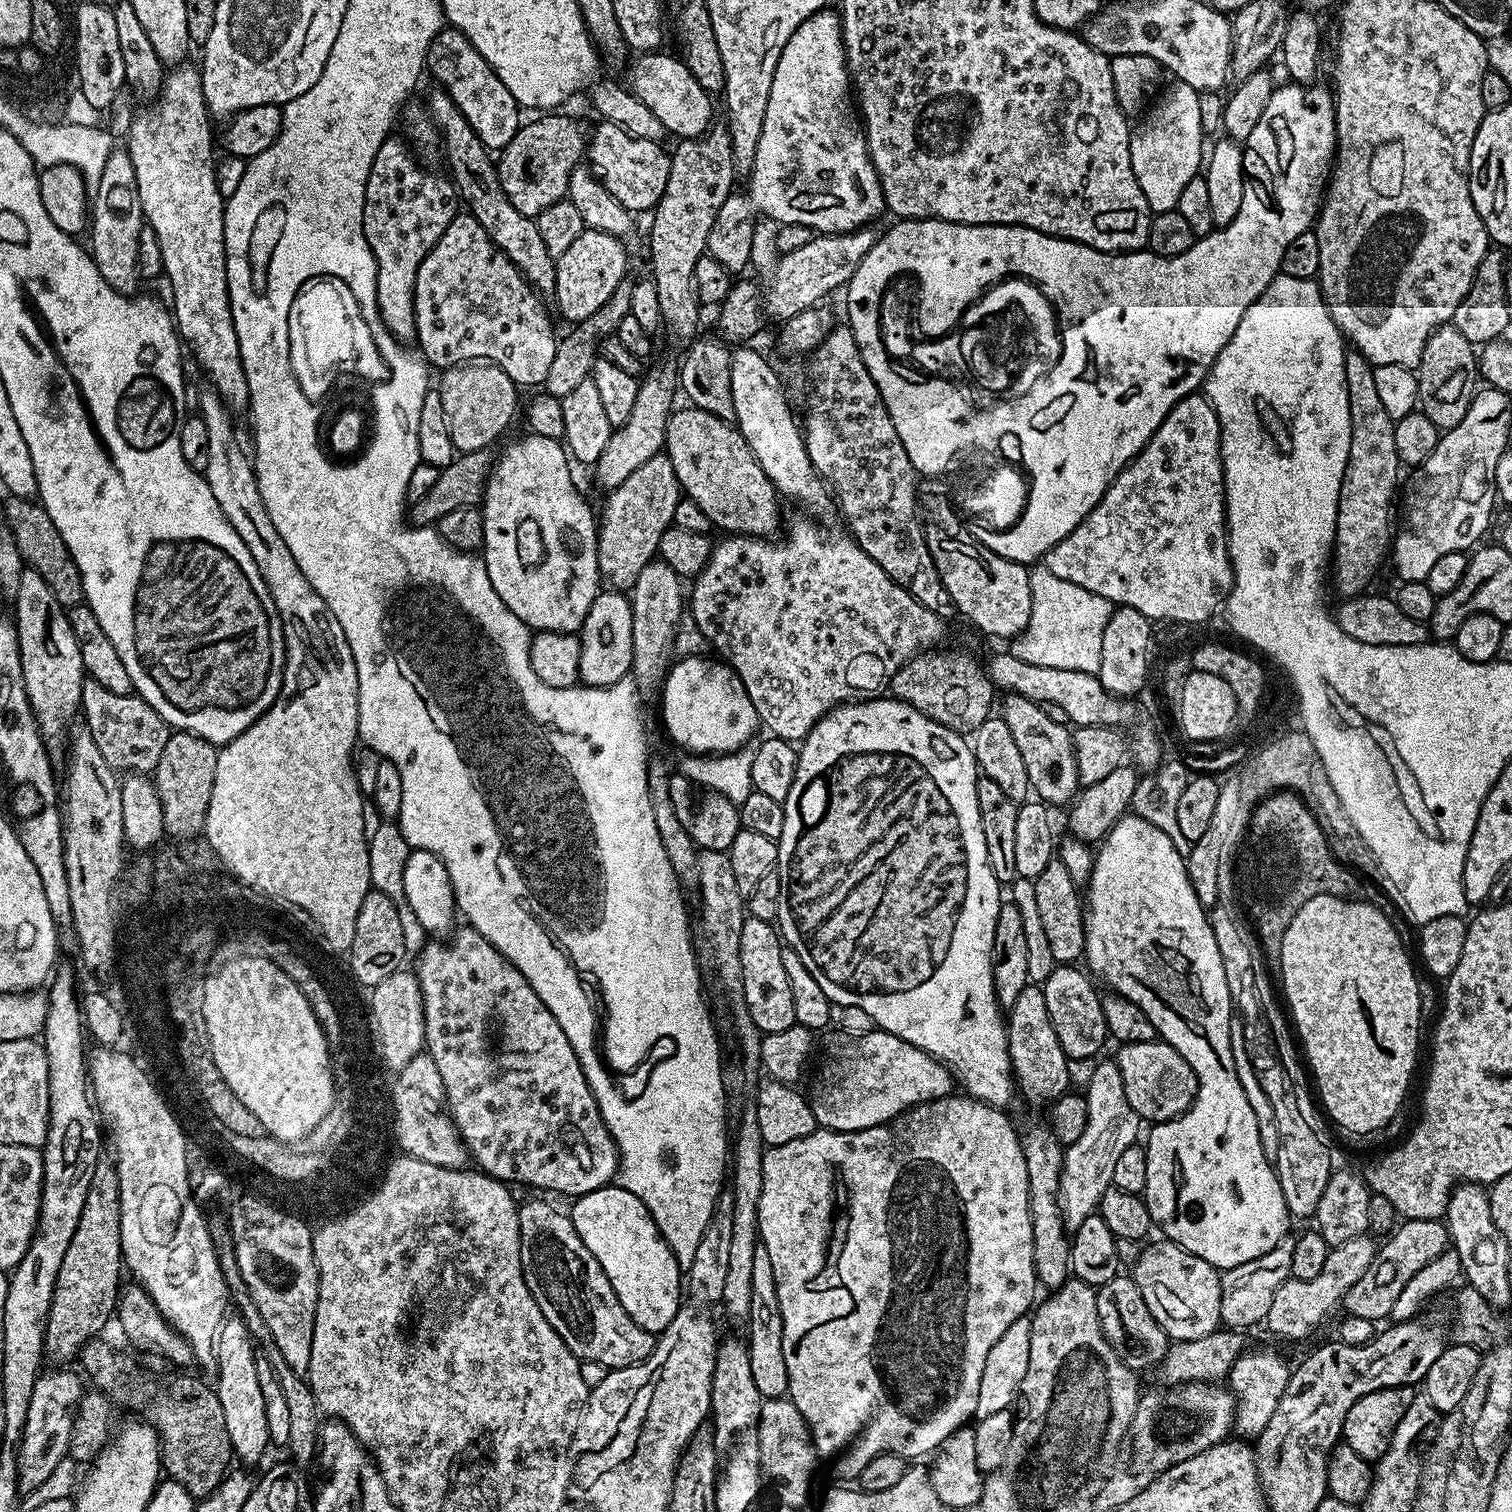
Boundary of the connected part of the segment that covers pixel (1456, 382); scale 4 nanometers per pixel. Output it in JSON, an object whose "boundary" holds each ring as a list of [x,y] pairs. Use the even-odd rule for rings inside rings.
{"boundary":[[[1451,324],[1436,328],[1422,350],[1416,369],[1417,405],[1440,431],[1452,429],[1466,416],[1478,388],[1478,356],[1475,347]]]}

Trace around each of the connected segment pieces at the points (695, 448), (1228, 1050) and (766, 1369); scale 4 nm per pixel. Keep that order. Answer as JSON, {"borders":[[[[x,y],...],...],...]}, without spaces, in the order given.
{"borders":[[[[683,406],[675,409],[670,419],[667,420],[665,455],[674,466],[675,476],[679,480],[681,491],[705,511],[715,529],[726,530],[725,533],[759,536],[768,538],[774,533],[780,524],[780,508],[777,504],[780,496],[776,488],[769,480],[769,476],[762,470],[762,466],[754,458],[750,446],[733,423],[722,420],[716,415],[710,414],[701,408]]],[[[1126,814],[1114,825],[1112,831],[1104,837],[1102,843],[1095,849],[1094,870],[1086,885],[1086,915],[1084,917],[1084,929],[1086,930],[1086,946],[1084,956],[1088,964],[1089,973],[1094,974],[1097,981],[1105,980],[1111,991],[1118,996],[1127,996],[1130,1002],[1142,1009],[1146,1018],[1154,1022],[1158,1029],[1159,1039],[1168,1044],[1194,1070],[1196,1081],[1200,1083],[1196,1091],[1196,1097],[1192,1107],[1184,1111],[1183,1116],[1176,1116],[1167,1122],[1156,1122],[1151,1125],[1152,1141],[1146,1144],[1146,1186],[1142,1193],[1144,1205],[1148,1207],[1152,1215],[1152,1223],[1157,1229],[1161,1228],[1167,1239],[1173,1240],[1178,1246],[1182,1246],[1190,1254],[1210,1262],[1218,1269],[1242,1266],[1242,1262],[1254,1262],[1254,1258],[1262,1258],[1278,1242],[1282,1242],[1289,1235],[1288,1222],[1290,1215],[1287,1206],[1281,1201],[1280,1186],[1274,1178],[1274,1168],[1271,1163],[1265,1161],[1262,1142],[1256,1138],[1256,1119],[1254,1110],[1248,1108],[1246,1094],[1242,1090],[1240,1072],[1232,1068],[1232,1020],[1234,1024],[1234,1005],[1230,990],[1224,987],[1224,971],[1222,970],[1222,954],[1218,954],[1214,934],[1210,931],[1210,916],[1202,907],[1198,894],[1192,890],[1192,883],[1186,874],[1186,857],[1176,852],[1174,842],[1163,833],[1162,830],[1152,827],[1148,821],[1135,814]]],[[[757,1243],[754,1250],[754,1275],[750,1278],[750,1310],[746,1327],[748,1327],[746,1343],[750,1354],[750,1371],[754,1378],[754,1386],[758,1386],[758,1394],[762,1398],[787,1397],[790,1374],[786,1374],[786,1357],[782,1355],[782,1306],[778,1306],[778,1286],[774,1286],[774,1266],[770,1266],[770,1254],[766,1254],[766,1246],[761,1243]]]]}

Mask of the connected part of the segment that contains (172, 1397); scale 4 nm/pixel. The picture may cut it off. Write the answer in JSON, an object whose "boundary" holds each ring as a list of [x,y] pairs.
{"boundary":[[[93,1338],[81,1349],[78,1364],[84,1367],[83,1375],[88,1375],[96,1383],[93,1384],[95,1391],[103,1392],[113,1405],[122,1404],[126,1408],[133,1408],[136,1411],[133,1413],[146,1417],[147,1423],[156,1429],[156,1434],[160,1437],[160,1464],[168,1471],[165,1473],[171,1479],[178,1481],[193,1498],[209,1496],[224,1481],[234,1464],[230,1433],[226,1430],[222,1402],[218,1402],[215,1387],[196,1376],[176,1376],[173,1380],[156,1381],[150,1373],[144,1372],[143,1366],[134,1357],[127,1356],[122,1349],[115,1348],[102,1339]]]}

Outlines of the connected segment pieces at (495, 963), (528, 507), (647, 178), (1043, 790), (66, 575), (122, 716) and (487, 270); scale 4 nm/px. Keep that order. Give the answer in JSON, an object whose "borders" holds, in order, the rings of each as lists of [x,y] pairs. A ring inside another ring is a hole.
{"borders":[[[[470,926],[463,927],[457,927],[447,937],[448,944],[433,944],[433,942],[425,944],[420,954],[415,957],[414,971],[422,990],[426,1051],[434,1058],[434,1066],[438,1066],[438,1074],[442,1074],[444,1102],[452,1120],[456,1123],[458,1134],[464,1139],[469,1157],[474,1164],[476,1160],[475,1167],[479,1171],[488,1173],[496,1180],[511,1182],[513,1185],[529,1184],[532,1188],[561,1192],[562,1195],[569,1196],[569,1198],[585,1196],[594,1190],[611,1185],[615,1181],[620,1167],[620,1154],[617,1152],[614,1138],[598,1110],[598,1102],[586,1082],[584,1071],[578,1062],[578,1054],[574,1054],[574,1046],[570,1046],[570,1038],[566,1038],[562,1026],[558,1026],[558,1018],[554,1018],[554,1014],[548,1009],[546,1002],[542,1002],[542,998],[538,998],[534,986],[530,986],[528,979],[492,943],[486,938],[482,938],[482,934],[478,934],[478,930],[474,930]],[[495,1020],[500,1020],[500,1049],[497,1052],[488,1048],[488,1031],[491,1030]]],[[[525,434],[521,440],[498,452],[485,482],[482,559],[490,574],[490,583],[504,605],[518,614],[521,625],[536,632],[579,633],[582,622],[586,622],[586,614],[590,614],[590,602],[602,591],[596,553],[598,520],[594,512],[592,516],[592,508],[584,501],[583,494],[576,489],[571,467],[561,441]]],[[[600,122],[597,128],[591,129],[586,156],[606,186],[608,195],[618,198],[625,210],[633,214],[651,213],[666,190],[666,178],[670,178],[672,158],[667,151],[664,153],[664,146],[655,140],[634,138],[617,124]]],[[[1016,692],[1007,693],[1003,698],[1005,700],[1002,718],[1006,726],[1010,726],[1010,734],[1014,737],[1014,743],[1018,745],[1018,751],[1022,753],[1029,789],[1049,806],[1064,803],[1067,805],[1081,787],[1069,726],[1058,726],[1058,722],[1047,716],[1044,707],[1030,698],[1022,698]]],[[[8,496],[2,507],[6,510],[6,518],[14,530],[14,542],[18,542],[18,550],[22,554],[25,565],[33,568],[50,586],[54,598],[64,609],[73,608],[84,598],[81,575],[78,566],[74,566],[74,558],[70,558],[70,550],[66,550],[66,542],[62,542],[62,534],[58,534],[58,526],[54,526],[50,514],[46,514],[43,504],[32,498]]],[[[85,679],[80,695],[83,723],[88,725],[102,758],[112,769],[124,774],[148,774],[156,769],[170,735],[170,726],[140,696],[123,696]]],[[[457,214],[450,222],[450,226],[446,226],[446,234],[442,234],[442,238],[438,238],[438,242],[430,250],[430,254],[426,254],[422,266],[418,266],[418,278],[414,286],[414,314],[416,315],[415,343],[420,344],[420,348],[418,347],[419,355],[433,369],[437,368],[437,370],[453,368],[456,364],[487,362],[506,370],[506,374],[518,386],[524,386],[524,384],[543,385],[544,379],[549,373],[550,362],[554,359],[558,339],[558,332],[552,329],[552,320],[548,317],[548,312],[544,309],[543,303],[545,304],[545,301],[533,290],[527,278],[517,270],[514,262],[510,262],[510,258],[506,258],[506,254],[502,254],[502,250],[498,250],[498,246],[494,246],[494,242],[488,237],[486,230],[482,230],[480,223],[470,214]]]]}

